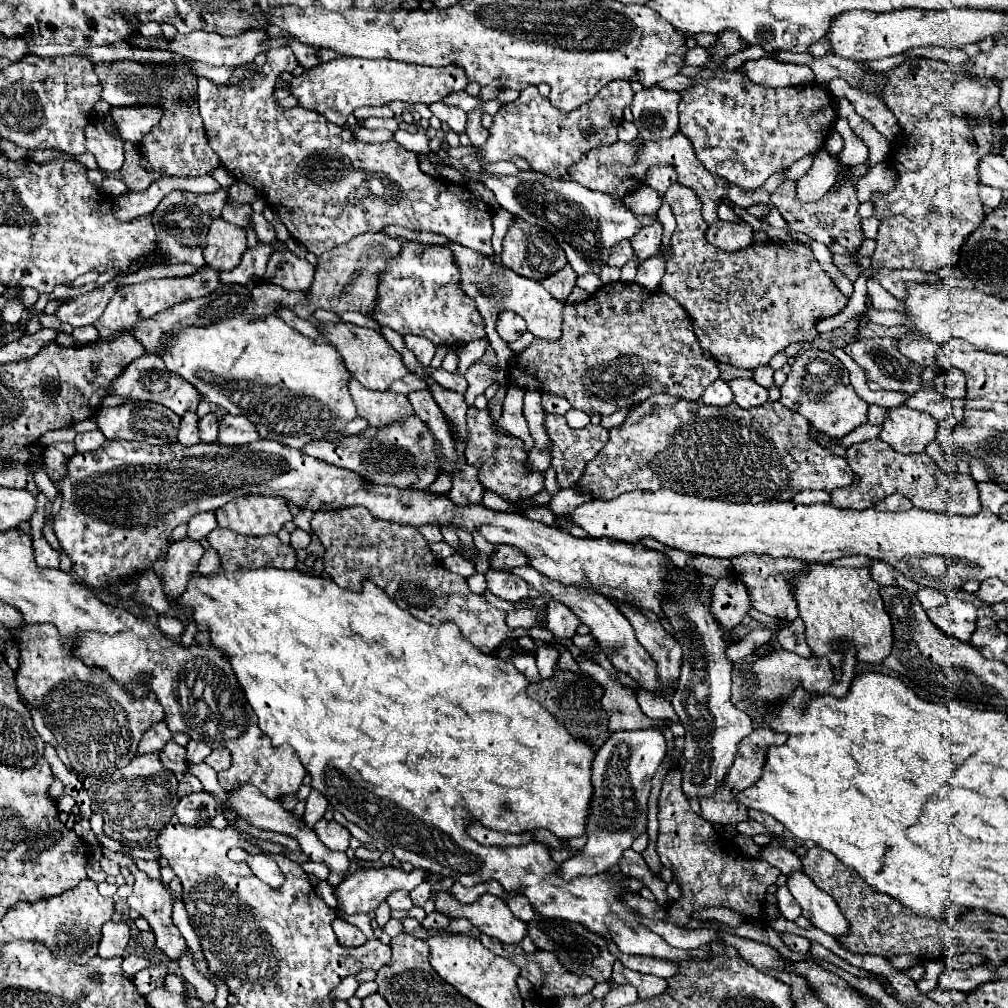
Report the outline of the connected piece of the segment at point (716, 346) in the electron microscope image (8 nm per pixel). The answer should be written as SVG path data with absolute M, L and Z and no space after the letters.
M673 184L665 192L665 198L673 208L677 228L671 236L673 254L667 260L661 288L687 310L693 320L693 330L699 338L699 344L713 352L719 362L751 370L767 364L779 350L787 348L791 342L811 342L817 336L815 324L845 308L847 298L839 290L835 290L833 280L827 276L827 272L821 270L819 262L807 246L769 242L751 244L747 250L739 250L733 254L721 252L705 240L707 224L701 218L701 204L693 190L681 184Z

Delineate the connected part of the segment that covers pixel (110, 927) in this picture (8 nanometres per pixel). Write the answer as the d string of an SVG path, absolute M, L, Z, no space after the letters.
M105 922L97 956L99 958L121 958L125 954L125 948L129 946L129 940L131 940L131 932L127 924Z

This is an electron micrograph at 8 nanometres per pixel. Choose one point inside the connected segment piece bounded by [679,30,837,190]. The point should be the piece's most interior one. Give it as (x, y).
(743, 132)

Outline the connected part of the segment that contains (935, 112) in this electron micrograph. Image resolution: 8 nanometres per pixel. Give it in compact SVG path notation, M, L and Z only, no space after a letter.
M921 56L905 58L903 64L881 72L885 76L885 82L881 84L881 92L871 92L867 88L857 88L859 92L871 94L881 98L887 108L897 116L903 136L901 144L903 148L897 148L897 152L891 152L887 158L889 164L899 174L897 188L887 196L873 196L875 204L875 216L883 220L877 232L877 248L873 254L871 268L917 268L923 272L931 272L943 266L955 266L959 260L959 248L963 240L983 222L985 212L983 204L977 196L977 184L979 184L979 172L977 172L977 160L985 154L995 154L997 146L1001 144L1003 132L999 124L993 124L997 120L1003 120L1003 112L999 108L999 94L1001 88L995 84L995 80L989 78L973 78L965 72L953 70L943 60L929 60Z

